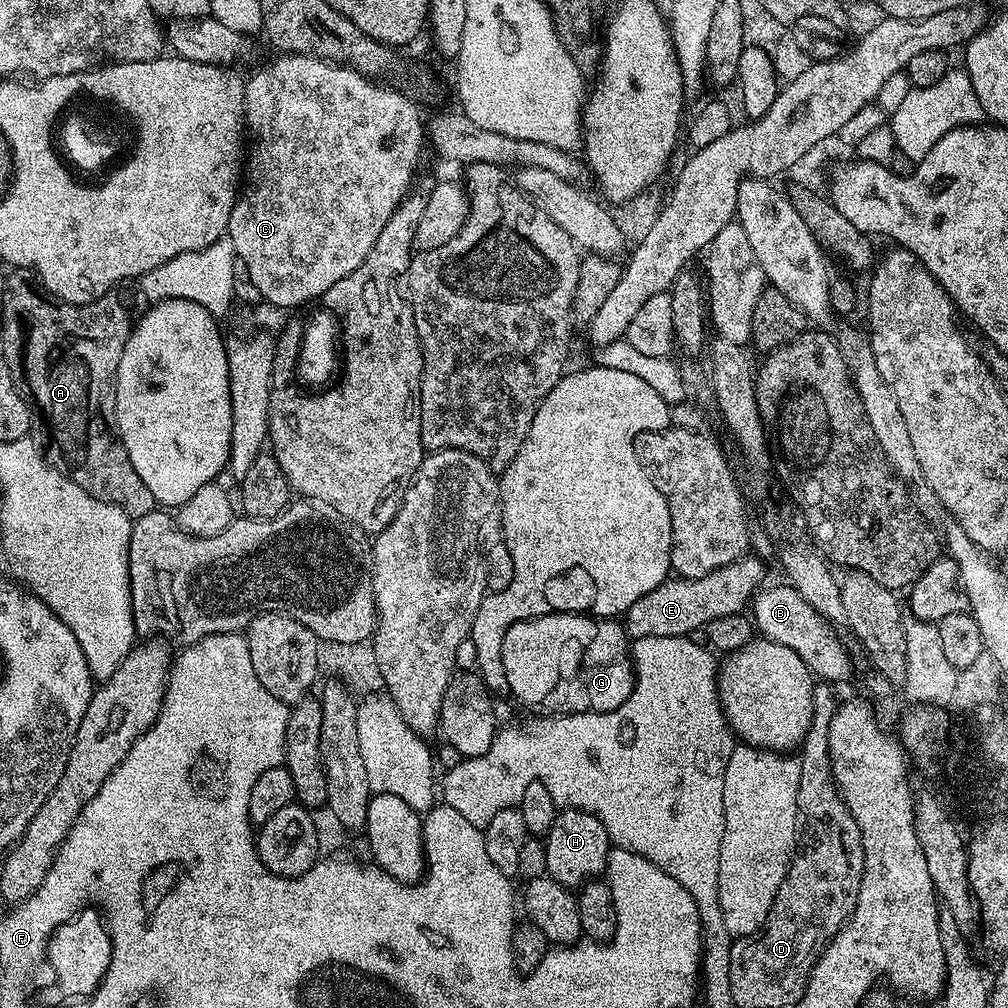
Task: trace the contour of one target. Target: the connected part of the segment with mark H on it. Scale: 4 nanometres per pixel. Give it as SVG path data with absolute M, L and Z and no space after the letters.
M565 808L557 811L554 826L550 826L543 841L546 846L547 875L553 876L558 883L563 884L569 890L579 889L581 884L599 877L607 869L610 841L600 819L591 816L588 812L583 812L577 808Z

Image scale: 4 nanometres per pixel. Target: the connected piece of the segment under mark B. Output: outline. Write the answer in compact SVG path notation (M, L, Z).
M784 582L777 588L761 587L750 601L750 616L755 631L763 639L790 646L790 650L794 650L794 654L798 654L798 658L802 658L821 681L837 682L851 674L852 660L843 642L836 637L837 629L826 617L818 614L796 588Z

